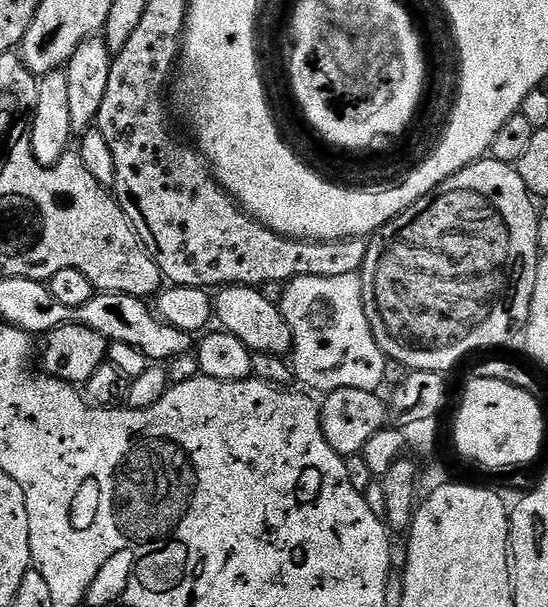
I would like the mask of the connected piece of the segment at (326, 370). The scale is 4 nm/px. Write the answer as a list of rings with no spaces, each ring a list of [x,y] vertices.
[[[360,273],[340,277],[296,276],[282,289],[280,312],[294,336],[291,364],[306,389],[321,394],[337,389],[378,391],[384,385],[387,357],[377,346],[364,310]]]

